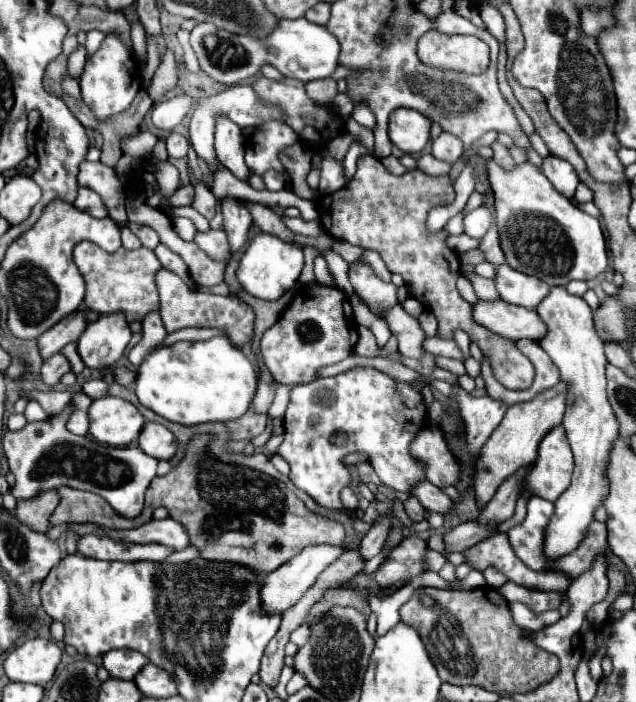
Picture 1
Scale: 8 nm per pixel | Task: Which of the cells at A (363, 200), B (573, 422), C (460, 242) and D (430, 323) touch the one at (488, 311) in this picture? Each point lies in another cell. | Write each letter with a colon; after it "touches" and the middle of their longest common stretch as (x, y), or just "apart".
A: touches (487, 327)
B: touches (544, 323)
C: apart
D: apart

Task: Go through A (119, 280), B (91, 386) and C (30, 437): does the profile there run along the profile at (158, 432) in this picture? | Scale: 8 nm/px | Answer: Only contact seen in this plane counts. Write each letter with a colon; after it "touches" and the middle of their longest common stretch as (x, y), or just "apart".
A: apart
B: apart
C: touches (146, 452)

